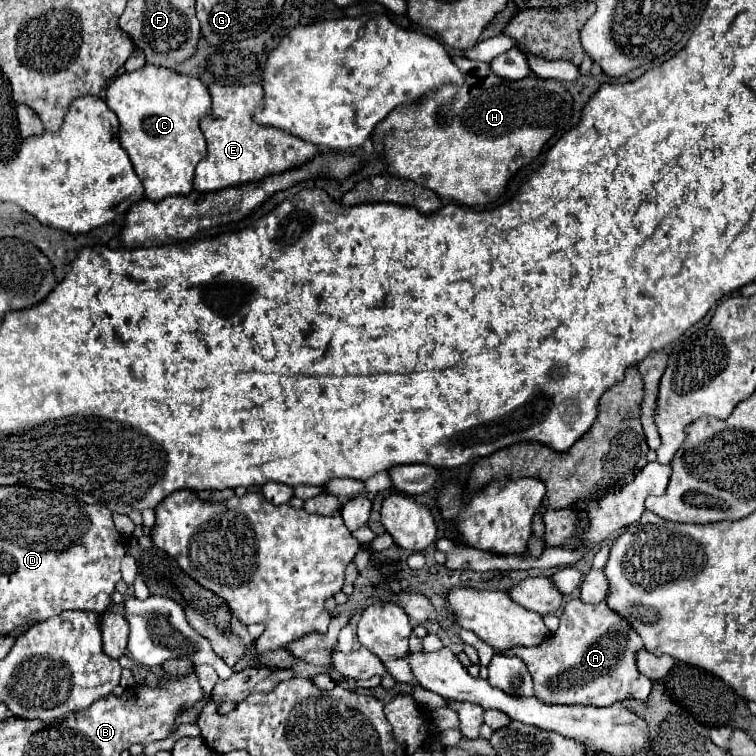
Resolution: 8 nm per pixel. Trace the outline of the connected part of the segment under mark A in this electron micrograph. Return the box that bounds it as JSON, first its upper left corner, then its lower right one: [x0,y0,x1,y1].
[500,599,651,707]

